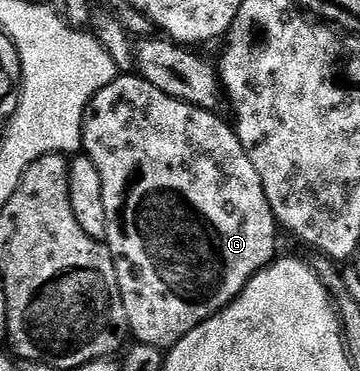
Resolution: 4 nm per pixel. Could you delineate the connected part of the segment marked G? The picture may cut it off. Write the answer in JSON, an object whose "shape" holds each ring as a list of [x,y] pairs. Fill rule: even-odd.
{"shape":[[[125,72],[118,76],[114,82],[107,84],[107,88],[100,90],[100,92],[89,101],[89,106],[85,110],[85,119],[81,125],[81,145],[83,147],[84,157],[93,161],[95,168],[99,168],[99,176],[103,179],[103,208],[107,208],[107,228],[105,229],[104,241],[109,247],[109,251],[113,257],[113,263],[115,264],[115,272],[117,273],[119,288],[123,296],[123,308],[127,312],[127,324],[129,325],[130,335],[132,335],[137,342],[154,346],[162,352],[168,351],[179,340],[183,340],[183,336],[187,336],[187,332],[199,328],[199,324],[203,324],[211,316],[215,316],[220,310],[231,305],[243,292],[246,284],[250,282],[261,269],[274,261],[279,254],[279,251],[277,251],[277,234],[279,235],[277,218],[271,212],[271,204],[267,204],[267,196],[263,192],[263,184],[259,180],[259,172],[255,172],[255,164],[251,164],[251,160],[247,160],[247,152],[243,152],[243,144],[239,144],[237,131],[233,129],[232,125],[230,125],[226,119],[224,122],[223,119],[216,118],[217,116],[214,111],[200,110],[198,106],[192,106],[183,100],[175,100],[171,96],[159,92],[159,88],[155,88],[155,84],[151,84],[147,79],[138,76],[136,73]]]}

